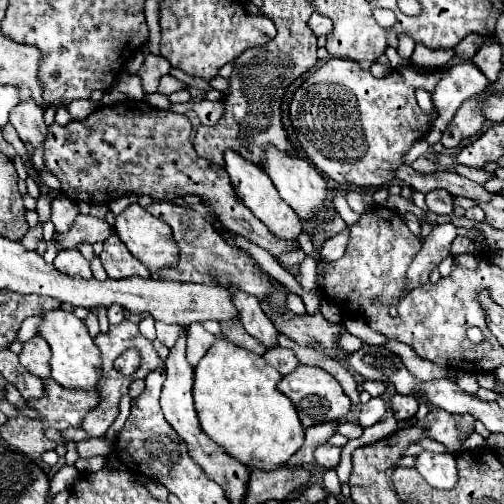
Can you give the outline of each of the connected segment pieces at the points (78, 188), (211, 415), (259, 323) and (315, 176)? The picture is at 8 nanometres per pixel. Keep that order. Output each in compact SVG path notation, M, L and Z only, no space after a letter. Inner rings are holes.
M127 99L123 103L105 105L95 113L91 113L87 119L71 121L65 127L53 123L49 127L49 139L45 141L45 165L61 181L63 193L73 201L109 203L117 199L117 195L127 195L127 193L149 195L157 201L173 201L177 197L185 197L187 193L193 193L199 195L205 203L209 203L209 207L215 211L219 221L229 231L267 249L273 257L297 247L295 241L279 241L277 237L273 237L269 229L253 215L253 211L249 211L249 207L245 207L245 203L237 199L233 185L229 183L229 175L225 175L225 169L221 165L213 165L207 159L197 155L191 143L191 121L185 115L147 107L145 101Z
M217 339L195 367L193 399L201 429L229 455L247 467L277 469L303 443L303 425L293 403L277 387L281 375L263 355L251 353L229 339Z
M231 289L233 295L237 293L237 311L241 311L241 323L249 335L253 335L259 343L263 343L267 349L277 347L279 331L271 323L271 319L263 313L261 303L253 295L245 295L243 291Z
M269 145L265 151L265 159L263 159L263 169L265 173L271 177L273 185L277 187L281 199L291 205L291 209L301 217L301 219L313 219L317 209L325 205L325 197L327 197L327 183L321 177L321 173L307 163L305 159L297 157L297 155L289 155L285 151L279 151L277 147Z

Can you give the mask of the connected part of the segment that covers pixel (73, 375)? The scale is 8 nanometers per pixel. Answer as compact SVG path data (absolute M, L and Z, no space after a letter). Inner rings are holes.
M53 311L43 313L43 323L39 325L39 333L45 335L45 341L49 343L53 357L49 361L51 365L51 377L61 385L69 387L73 391L95 391L101 381L101 351L93 343L93 339L87 333L87 327L81 319L77 319L73 313L67 311Z

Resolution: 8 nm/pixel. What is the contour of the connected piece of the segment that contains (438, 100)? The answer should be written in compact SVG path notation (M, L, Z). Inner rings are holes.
M471 61L445 67L431 95L433 105L437 109L437 121L433 123L425 139L429 143L440 141L453 115L457 113L457 107L461 107L463 101L483 93L485 89L487 89L487 79L485 75L481 75L481 71L477 71L477 67Z

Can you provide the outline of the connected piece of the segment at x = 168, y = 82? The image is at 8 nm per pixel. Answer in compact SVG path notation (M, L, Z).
M165 75L161 79L161 83L159 83L159 93L163 93L163 95L171 95L171 93L175 93L179 89L185 89L185 85L179 79L171 77L171 75Z

